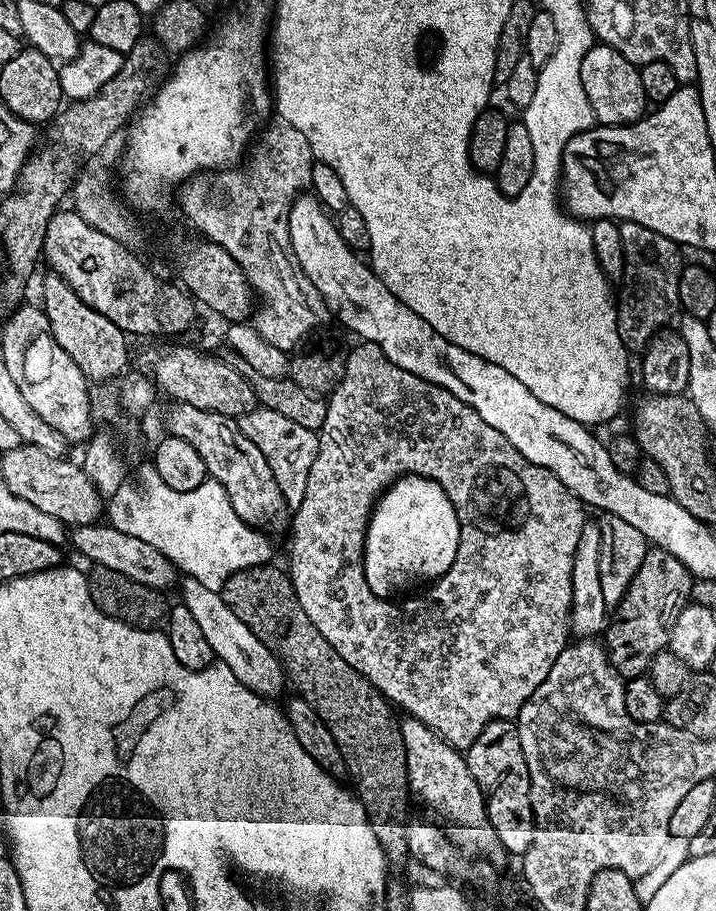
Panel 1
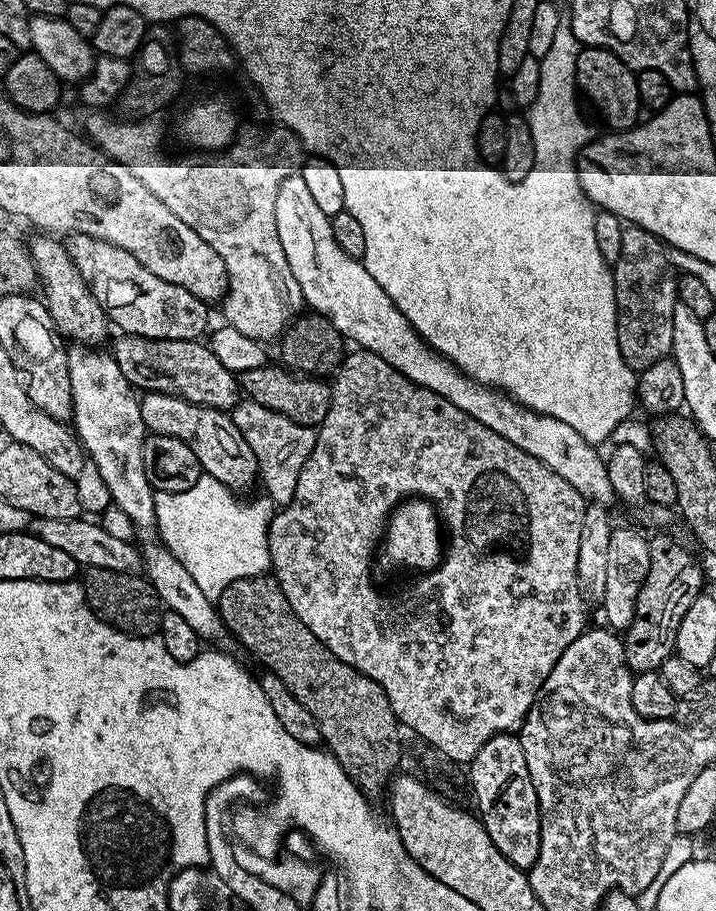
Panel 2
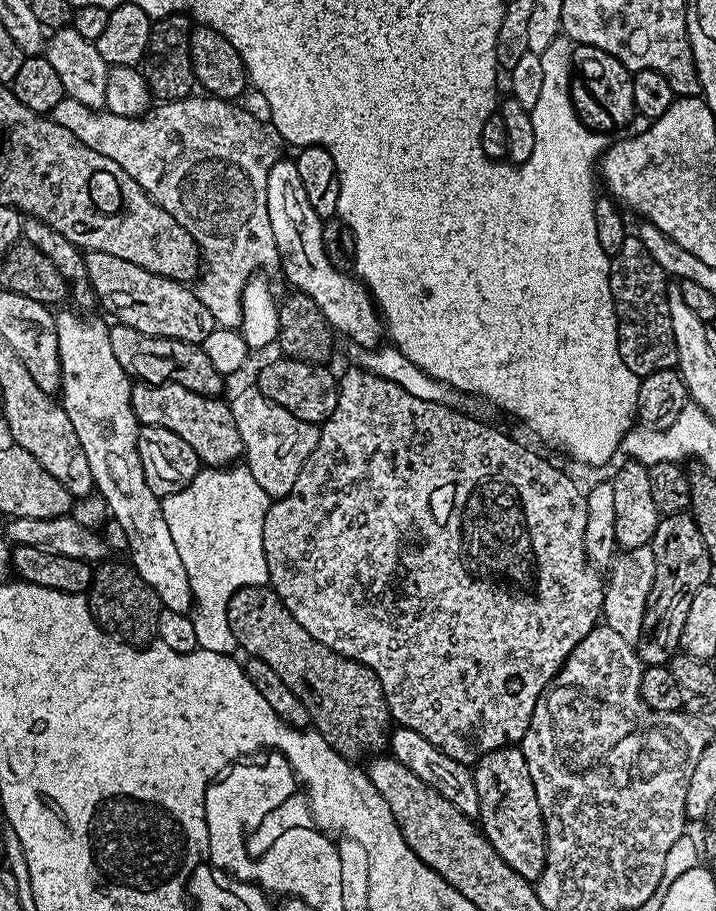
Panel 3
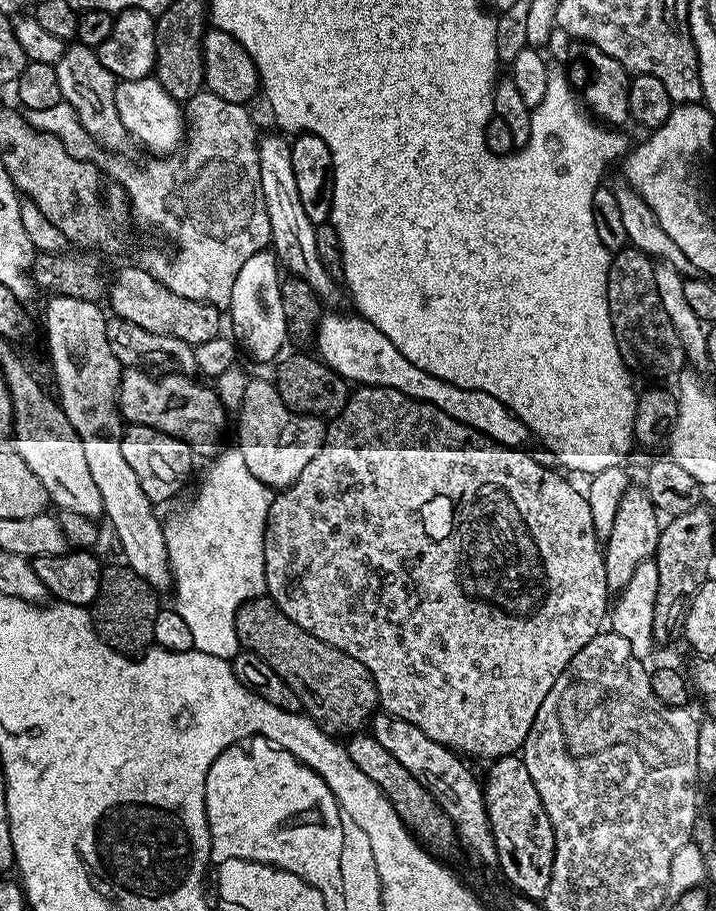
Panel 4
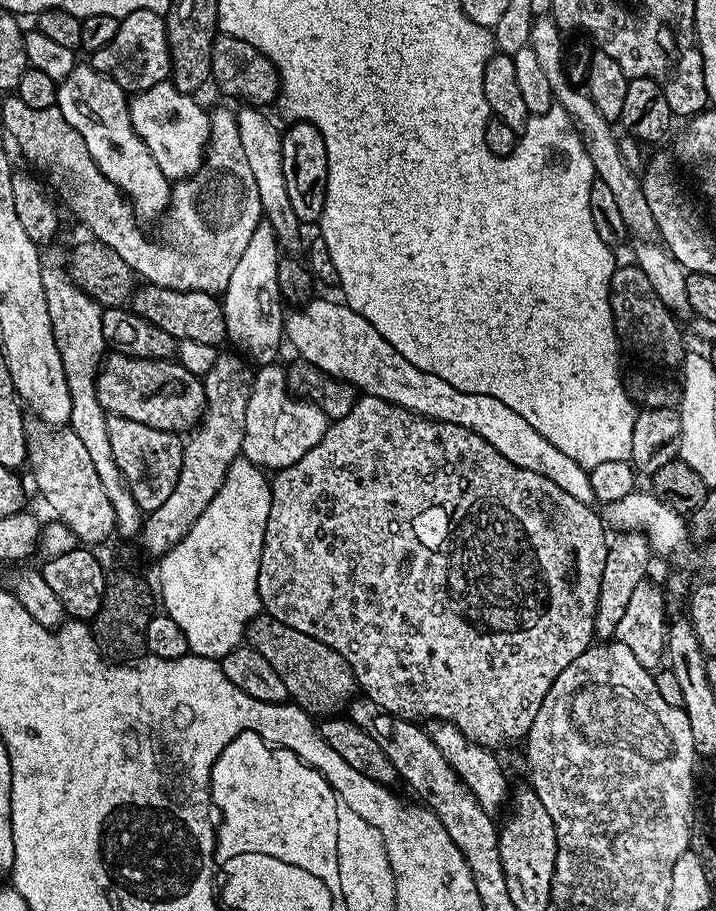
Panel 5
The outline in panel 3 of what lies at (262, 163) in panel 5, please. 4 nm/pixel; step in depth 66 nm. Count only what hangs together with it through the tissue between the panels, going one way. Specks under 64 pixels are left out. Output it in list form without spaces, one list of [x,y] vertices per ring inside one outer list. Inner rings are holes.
[[[281,158],[269,172],[266,198],[270,210],[270,226],[274,226],[274,242],[280,251],[279,267],[284,268],[284,276],[292,283],[291,287],[297,292],[314,298],[318,310],[326,314],[328,324],[337,333],[349,336],[359,347],[371,350],[381,343],[382,320],[378,315],[378,305],[372,298],[372,293],[364,287],[355,275],[349,274],[345,269],[336,268],[326,254],[326,246],[322,242],[323,223],[318,214],[314,214],[314,206],[310,206],[310,198],[306,198],[306,189],[302,187],[302,178],[298,178],[298,166],[295,159]]]

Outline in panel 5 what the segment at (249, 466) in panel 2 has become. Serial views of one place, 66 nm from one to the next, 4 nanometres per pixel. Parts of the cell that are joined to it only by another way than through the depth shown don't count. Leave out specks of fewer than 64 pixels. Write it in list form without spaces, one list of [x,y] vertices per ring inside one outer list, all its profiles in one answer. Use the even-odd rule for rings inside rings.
[[[121,352],[105,355],[96,373],[96,393],[105,412],[177,434],[187,433],[199,424],[206,402],[203,379],[175,359],[130,358]]]

